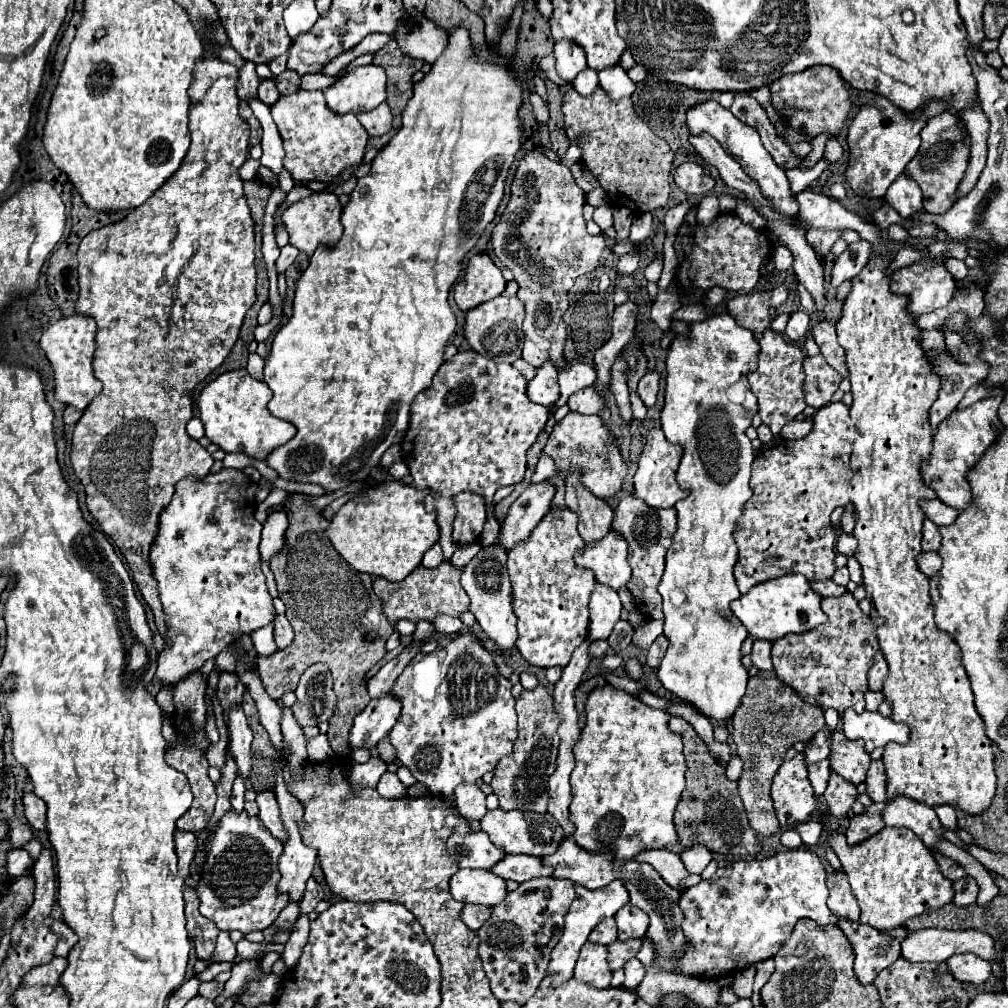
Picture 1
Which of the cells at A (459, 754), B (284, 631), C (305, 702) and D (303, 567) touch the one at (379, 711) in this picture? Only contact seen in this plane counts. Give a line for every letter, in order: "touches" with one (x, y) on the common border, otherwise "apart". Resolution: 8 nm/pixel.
A: touches (399, 712)
B: apart
C: apart
D: touches (351, 725)

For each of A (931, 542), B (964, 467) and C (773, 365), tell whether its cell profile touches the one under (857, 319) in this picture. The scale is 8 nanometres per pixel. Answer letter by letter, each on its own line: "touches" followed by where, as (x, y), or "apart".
A: touches (921, 533)
B: touches (922, 470)
C: apart

